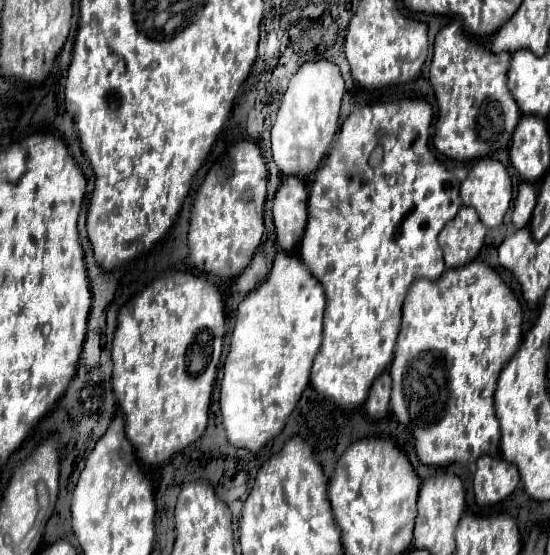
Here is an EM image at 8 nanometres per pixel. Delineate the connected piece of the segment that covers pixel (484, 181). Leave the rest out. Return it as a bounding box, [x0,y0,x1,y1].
[461,158,513,228]

